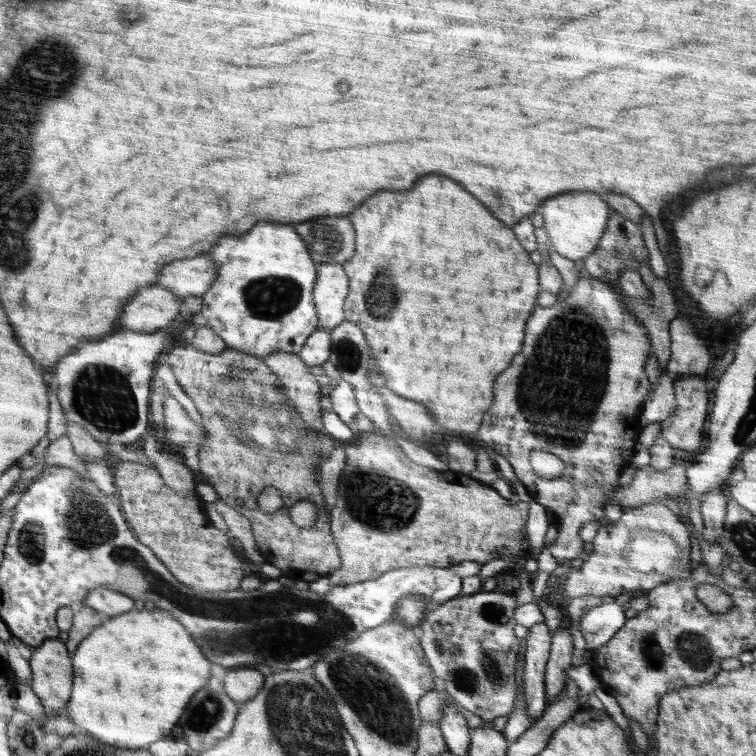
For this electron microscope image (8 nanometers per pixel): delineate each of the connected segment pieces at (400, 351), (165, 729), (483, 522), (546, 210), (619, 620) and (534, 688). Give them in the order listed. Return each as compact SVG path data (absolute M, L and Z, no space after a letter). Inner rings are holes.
M436 174L426 176L424 180L416 182L416 186L410 190L402 190L402 192L384 192L382 190L382 192L374 194L372 198L364 200L362 206L358 206L354 212L350 212L350 222L354 224L354 230L356 230L356 246L354 256L341 264L349 278L349 291L343 308L344 318L361 328L371 355L375 357L371 366L378 374L386 378L385 386L392 392L396 392L398 396L428 402L424 406L430 408L434 422L438 422L439 433L450 435L476 433L480 429L485 412L491 408L492 398L494 398L492 384L498 374L510 366L512 358L522 348L526 320L530 318L534 302L540 294L538 265L530 260L528 252L516 240L512 228L508 228L500 220L496 220L490 214L490 210L486 210L486 206L482 206L482 202L478 202L474 196L470 196L454 180L442 178ZM426 266L434 268L432 276L424 274Z
M134 608L108 618L80 642L71 656L71 665L73 687L63 711L67 712L77 730L86 730L106 744L126 749L144 749L148 744L166 738L178 724L194 692L204 688L212 674L218 672L181 622L165 610L158 612L157 608L152 611Z
M380 432L376 433L363 433L357 436L351 442L344 444L345 455L347 456L344 470L341 472L339 478L336 496L338 500L334 504L334 508L329 510L331 533L333 534L334 542L337 544L338 554L341 558L341 565L332 573L328 575L330 584L333 586L344 586L345 584L351 584L356 582L364 582L366 580L378 578L381 574L388 572L392 569L399 569L402 567L411 566L433 566L433 567L446 567L454 562L478 561L481 566L492 558L501 558L501 554L508 555L508 560L503 559L509 568L516 562L516 556L520 554L520 546L522 546L522 529L524 529L529 517L529 504L526 502L518 502L513 504L510 500L506 500L498 494L498 492L490 485L481 483L473 478L469 478L462 473L455 473L454 471L440 471L420 466L415 462L412 462L394 439L388 439L382 436Z
M560 194L554 198L548 198L540 213L544 218L544 230L548 235L548 243L550 248L558 254L576 261L585 259L589 254L592 254L600 238L606 230L610 214L608 213L609 206L602 202L599 194Z
M614 598L605 599L597 606L588 609L586 615L580 614L580 632L585 639L586 646L595 651L605 646L625 625L627 621L624 616L625 609L619 606Z
M545 621L537 622L529 628L530 636L524 649L525 665L523 689L526 714L538 720L547 709L545 689L545 668L550 656L553 633Z

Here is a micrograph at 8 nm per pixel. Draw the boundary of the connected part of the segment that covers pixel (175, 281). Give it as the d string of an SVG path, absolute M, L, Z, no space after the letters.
M204 254L164 266L156 285L170 289L182 302L186 297L202 296L210 290L215 277L213 262Z

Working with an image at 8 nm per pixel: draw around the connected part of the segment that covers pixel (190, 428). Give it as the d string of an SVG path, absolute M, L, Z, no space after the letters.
M166 396L163 413L166 444L183 448L186 442L194 442L194 444L198 444L199 450L202 448L202 444L206 442L206 434L204 434L202 426L198 426L188 416L186 409L182 408L176 399Z

